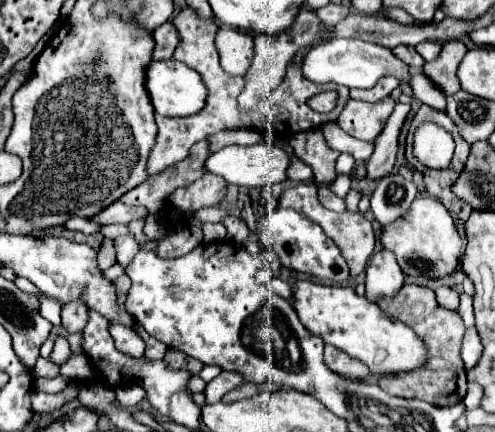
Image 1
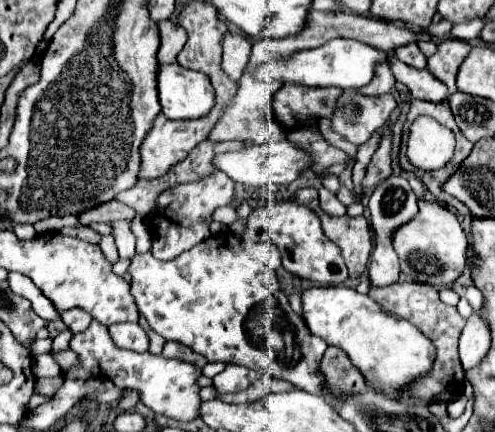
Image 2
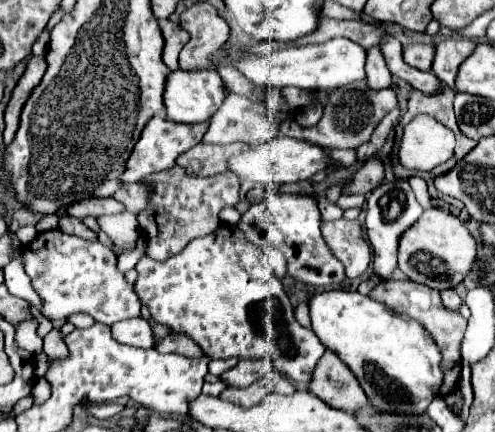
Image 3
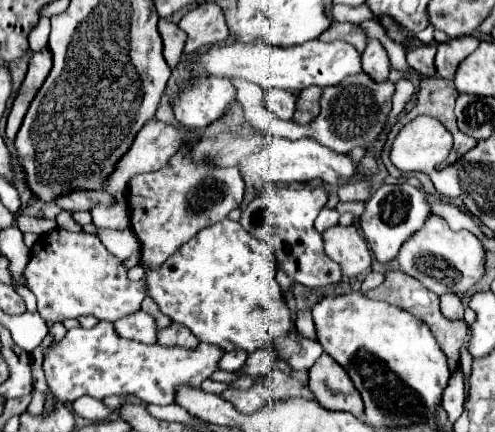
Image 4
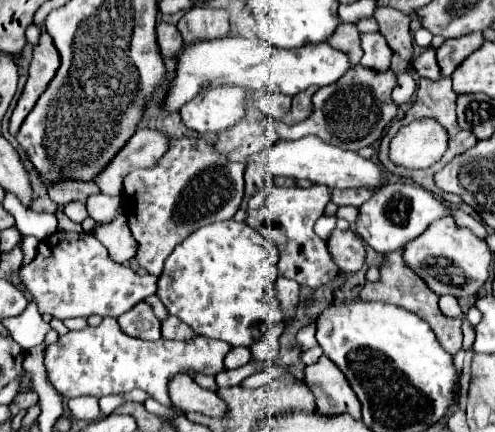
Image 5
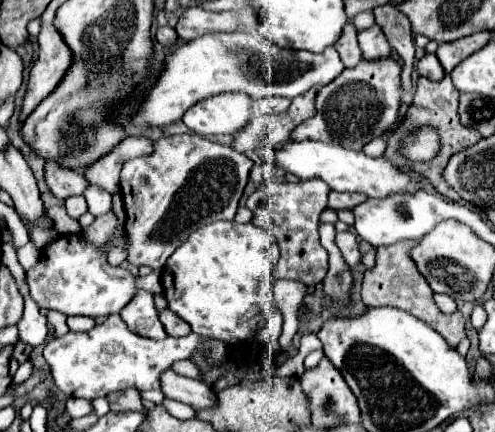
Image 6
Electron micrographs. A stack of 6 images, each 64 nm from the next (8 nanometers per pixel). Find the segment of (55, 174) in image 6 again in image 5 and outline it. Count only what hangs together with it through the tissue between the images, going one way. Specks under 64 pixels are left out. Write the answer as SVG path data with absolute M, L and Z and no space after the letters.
M60 180L60 182L54 182L54 184L48 186L50 198L60 206L64 206L72 200L86 202L86 198L90 194L96 194L96 192L100 192L96 188L96 184L94 182L84 182L84 180Z

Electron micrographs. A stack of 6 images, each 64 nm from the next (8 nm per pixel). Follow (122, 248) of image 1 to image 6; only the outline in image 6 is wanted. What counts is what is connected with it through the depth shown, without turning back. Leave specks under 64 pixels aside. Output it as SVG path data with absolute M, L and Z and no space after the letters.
M90 184L84 190L84 198L88 202L88 212L94 214L94 216L102 216L102 214L106 214L106 212L112 210L112 194L106 192L100 186Z

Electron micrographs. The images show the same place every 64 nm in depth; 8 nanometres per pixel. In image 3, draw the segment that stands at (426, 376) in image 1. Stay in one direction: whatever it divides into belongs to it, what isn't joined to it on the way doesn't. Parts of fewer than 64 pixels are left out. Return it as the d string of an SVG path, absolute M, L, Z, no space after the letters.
M384 280L374 290L370 290L368 296L372 300L378 300L378 302L388 304L388 308L392 308L394 312L406 314L406 316L418 320L420 324L424 324L424 328L432 334L434 342L438 344L438 348L442 352L442 368L444 370L450 368L450 378L454 378L454 384L458 382L460 342L464 338L466 320L460 314L454 314L454 312L444 310L442 304L440 304L440 294L438 292L432 292L432 288L424 288L424 284L416 284L412 280Z

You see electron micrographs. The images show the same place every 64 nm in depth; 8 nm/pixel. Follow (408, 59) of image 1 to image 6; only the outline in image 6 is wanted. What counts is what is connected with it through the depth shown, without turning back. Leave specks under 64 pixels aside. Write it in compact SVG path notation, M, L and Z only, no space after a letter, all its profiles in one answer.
M424 54L416 68L418 68L418 74L420 76L424 76L424 78L428 78L432 82L440 82L446 76L446 72L444 72L442 64L438 62L436 54Z

